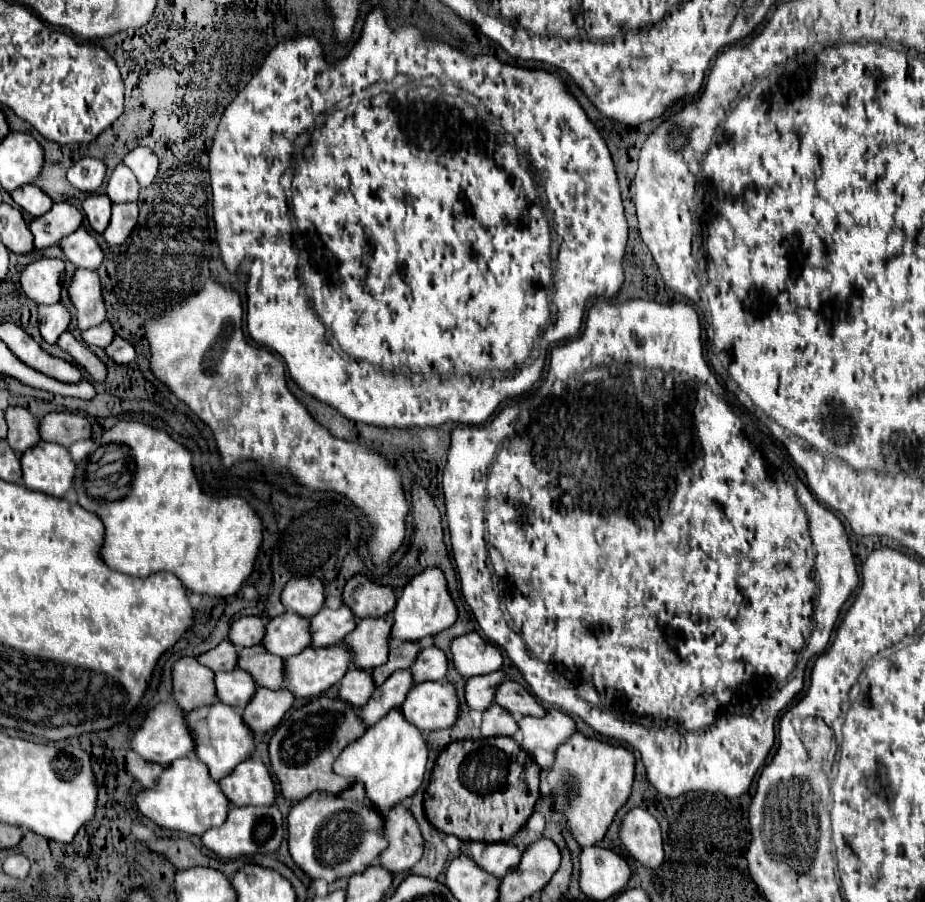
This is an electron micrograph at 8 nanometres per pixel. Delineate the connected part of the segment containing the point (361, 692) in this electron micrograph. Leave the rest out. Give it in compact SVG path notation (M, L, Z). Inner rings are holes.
M351 667L339 687L339 697L349 701L351 705L359 707L365 705L369 701L369 697L375 691L375 679L371 675L369 669L359 669L359 667Z

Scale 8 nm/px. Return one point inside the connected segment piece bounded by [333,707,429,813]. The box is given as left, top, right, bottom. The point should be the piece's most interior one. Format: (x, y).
(390, 757)

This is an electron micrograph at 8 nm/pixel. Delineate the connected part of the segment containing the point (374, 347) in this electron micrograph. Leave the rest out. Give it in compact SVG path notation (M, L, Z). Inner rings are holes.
M377 5L377 7L373 7L373 9L367 13L359 39L353 43L353 47L349 49L349 53L347 53L345 57L341 57L341 59L329 59L329 57L325 55L323 43L321 43L317 37L313 37L313 35L293 35L293 37L287 37L287 39L279 41L279 43L277 43L277 45L267 53L263 65L255 71L255 75L251 77L251 81L249 81L243 89L239 89L237 97L227 105L227 109L225 109L225 113L223 113L219 125L217 125L217 133L213 135L213 143L211 143L207 155L209 155L209 173L211 173L211 187L213 187L213 221L215 221L215 231L217 231L217 245L219 245L219 249L221 249L223 265L225 265L231 273L239 275L239 277L245 281L245 291L247 291L247 331L249 337L251 337L257 345L263 345L263 347L267 347L267 349L279 353L279 355L283 357L287 369L289 369L291 379L293 379L293 381L295 381L295 383L297 383L305 393L309 393L311 397L315 397L315 399L321 401L321 403L331 405L331 407L337 409L343 417L347 417L347 419L351 419L351 421L371 423L371 425L379 425L379 427L403 427L403 429L407 429L407 427L441 427L441 425L445 425L445 423L449 423L449 421L451 421L451 423L465 423L465 425L481 425L481 423L485 423L485 421L495 413L495 409L497 409L503 401L523 395L525 391L529 391L529 389L533 387L533 383L542 377L547 353L531 353L531 351L533 351L537 339L541 337L541 333L543 333L543 331L551 325L551 321L553 321L553 317L551 317L551 299L549 299L549 295L551 295L551 283L553 283L553 281L555 281L555 283L561 283L561 285L553 285L553 303L555 303L555 307L559 307L559 311L561 311L561 317L557 317L553 329L561 329L561 333L569 333L569 337L575 337L575 335L579 333L581 323L583 323L585 305L587 305L587 301L589 301L591 297L605 297L605 295L611 297L611 295L615 295L615 293L621 289L621 285L623 285L623 267L621 267L621 261L623 261L623 253L625 253L625 245L627 245L627 233L629 233L629 229L627 229L627 219L625 219L625 211L623 211L623 197L621 197L621 189L619 189L617 171L615 171L615 165L613 165L613 159L611 159L611 153L609 153L609 149L607 149L605 139L601 137L601 133L597 131L597 127L589 121L587 113L585 113L583 107L579 105L577 97L569 91L569 87L567 87L567 83L563 81L561 73L551 73L551 71L545 71L545 69L525 69L525 67L507 65L507 63L501 63L501 61L499 61L497 57L493 57L493 55L477 55L477 57L469 57L467 53L463 53L463 51L451 47L449 43L439 41L437 35L427 33L427 31L421 31L417 25L411 25L411 23L403 23L403 25L397 25L395 29L391 29L383 5ZM397 73L407 73L407 75L413 77L413 79L420 79L418 80L418 83L424 84L429 99L425 97L425 93L421 93L421 89L417 89L417 93L411 97L411 101L409 101L409 93L401 95L399 91L397 91L397 93L383 91L379 97L363 99L363 101L351 103L351 105L345 107L345 109L333 109L333 111L327 115L323 127L315 127L315 129L313 129L313 135L311 135L309 145L305 147L303 155L297 159L297 163L299 163L299 173L293 177L293 183L291 183L291 202L288 201L289 207L287 207L285 193L283 193L283 189L281 189L281 185L279 185L279 177L281 177L283 171L289 167L291 153L294 152L293 144L296 136L304 134L314 128L315 117L336 107L343 97L347 97L347 95L353 93L355 85L365 87L365 85L369 85L369 83L373 83L373 81L391 81ZM470 97L481 99L484 104L484 109L478 109L478 111L477 109L473 109L473 113L469 113L469 109L457 107L456 101L470 101ZM490 116L496 119L501 119L503 129L509 129L509 131L517 137L517 147L519 147L521 151L525 151L525 153L533 159L531 167L533 167L533 171L537 171L537 175L541 177L541 179L539 179L538 187L537 183L535 183L535 175L531 175L531 171L529 171L529 161L527 161L527 157L525 157L525 155L523 155L523 153L521 153L513 143L507 143L507 141L505 141L505 137L495 129L495 123L493 123L493 119L491 119ZM542 199L546 202L546 208L553 211L553 233L555 234L555 237L557 237L557 245L559 245L557 265L553 265L553 269L551 269L551 241L553 241L553 239L551 239L551 225L549 225L549 221L547 221L547 213L545 213L545 209L543 209L543 205L541 205ZM289 210L291 210L293 222L295 222L295 227L297 227L297 229L295 229L295 235L293 235L293 241L295 241L297 249L291 241L291 217L289 217ZM298 262L299 273L301 273L301 279L303 279L303 283L305 283L305 289L303 289L301 281L297 279ZM326 327L331 331L331 333L333 333L333 335L326 336ZM383 369L387 369L387 371L405 371L405 369L407 369L407 371L411 371L411 373L385 373Z

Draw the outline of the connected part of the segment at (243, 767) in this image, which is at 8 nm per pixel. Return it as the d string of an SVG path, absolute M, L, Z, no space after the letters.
M247 759L239 763L231 775L219 781L223 793L233 805L273 805L275 781L269 767L261 759Z

